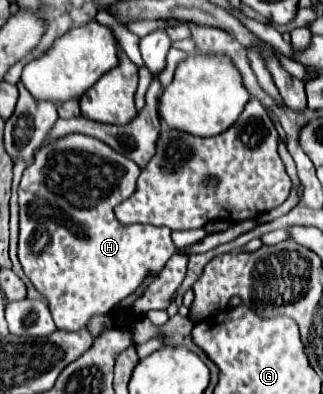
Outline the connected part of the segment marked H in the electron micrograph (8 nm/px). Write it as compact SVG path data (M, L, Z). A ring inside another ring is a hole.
M83 134L63 136L57 142L41 146L35 152L33 162L27 166L27 170L21 178L21 184L19 184L19 250L17 250L17 258L21 262L21 268L23 268L25 276L31 280L31 284L37 288L37 292L41 292L47 298L47 304L51 308L51 314L53 314L53 320L55 320L57 328L61 328L61 330L81 330L81 328L87 326L87 320L91 316L111 312L123 298L131 296L149 276L159 276L159 272L163 270L167 260L177 252L177 248L171 240L171 230L169 228L151 228L151 226L141 226L141 224L123 226L123 224L119 224L119 220L115 220L113 208L117 204L121 204L123 200L127 200L135 192L139 172L141 172L141 168L131 158L115 152L113 148L103 144L101 140L95 140L95 138L89 138L89 136L83 136Z

